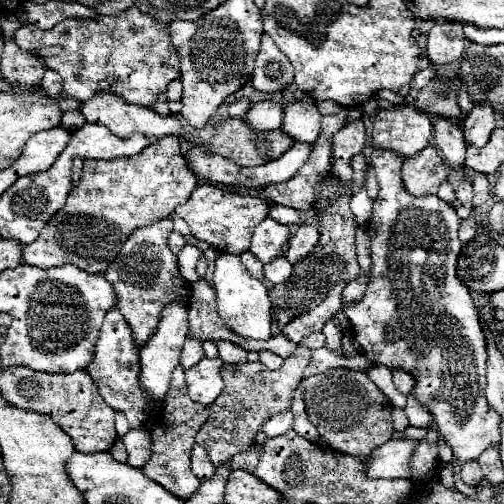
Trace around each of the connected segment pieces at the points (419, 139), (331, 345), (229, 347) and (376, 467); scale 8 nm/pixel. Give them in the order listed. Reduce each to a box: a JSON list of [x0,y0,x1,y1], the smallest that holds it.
[[372,104,432,158],[322,320,342,354],[216,342,246,364],[367,440,418,478]]

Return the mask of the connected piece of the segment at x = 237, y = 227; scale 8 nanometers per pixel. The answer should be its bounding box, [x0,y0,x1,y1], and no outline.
[176,184,270,256]

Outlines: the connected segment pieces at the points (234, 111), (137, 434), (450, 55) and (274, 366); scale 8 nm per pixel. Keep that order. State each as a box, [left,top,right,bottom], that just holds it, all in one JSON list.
[[228,98,252,116],[120,428,150,468],[428,24,466,64],[260,350,284,370]]

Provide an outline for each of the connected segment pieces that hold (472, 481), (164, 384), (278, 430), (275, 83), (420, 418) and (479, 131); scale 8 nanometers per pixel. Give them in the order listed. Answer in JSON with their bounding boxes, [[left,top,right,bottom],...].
[[462,460,482,486],[140,304,188,408],[264,412,292,438],[252,36,294,92],[404,392,430,426],[462,104,494,148]]

